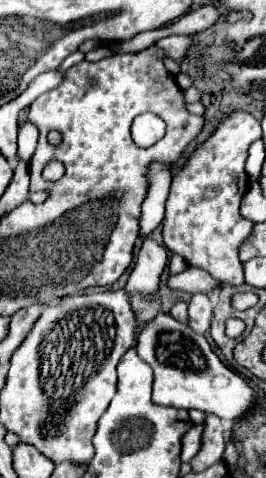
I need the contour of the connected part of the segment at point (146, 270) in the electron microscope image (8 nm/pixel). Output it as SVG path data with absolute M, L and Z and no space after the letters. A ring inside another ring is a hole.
M145 239L137 255L137 263L125 285L127 297L131 299L131 309L137 319L135 343L139 331L147 327L147 323L151 323L151 319L155 319L155 315L159 315L161 311L161 299L157 291L159 291L159 279L165 269L165 263L167 263L167 249L151 239Z

